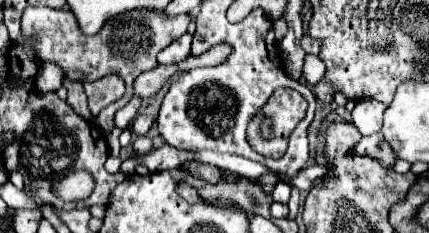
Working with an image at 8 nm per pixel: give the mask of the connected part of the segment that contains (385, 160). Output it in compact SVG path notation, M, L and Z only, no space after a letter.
M375 133L363 138L352 149L353 155L369 155L378 159L386 167L393 167L395 154L391 147L383 140L382 133Z

